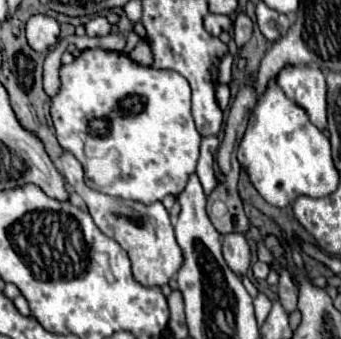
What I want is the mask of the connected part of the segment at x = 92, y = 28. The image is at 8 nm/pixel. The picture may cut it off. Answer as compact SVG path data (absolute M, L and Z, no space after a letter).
M96 16L86 24L88 36L108 36L110 34L110 22L104 16Z

